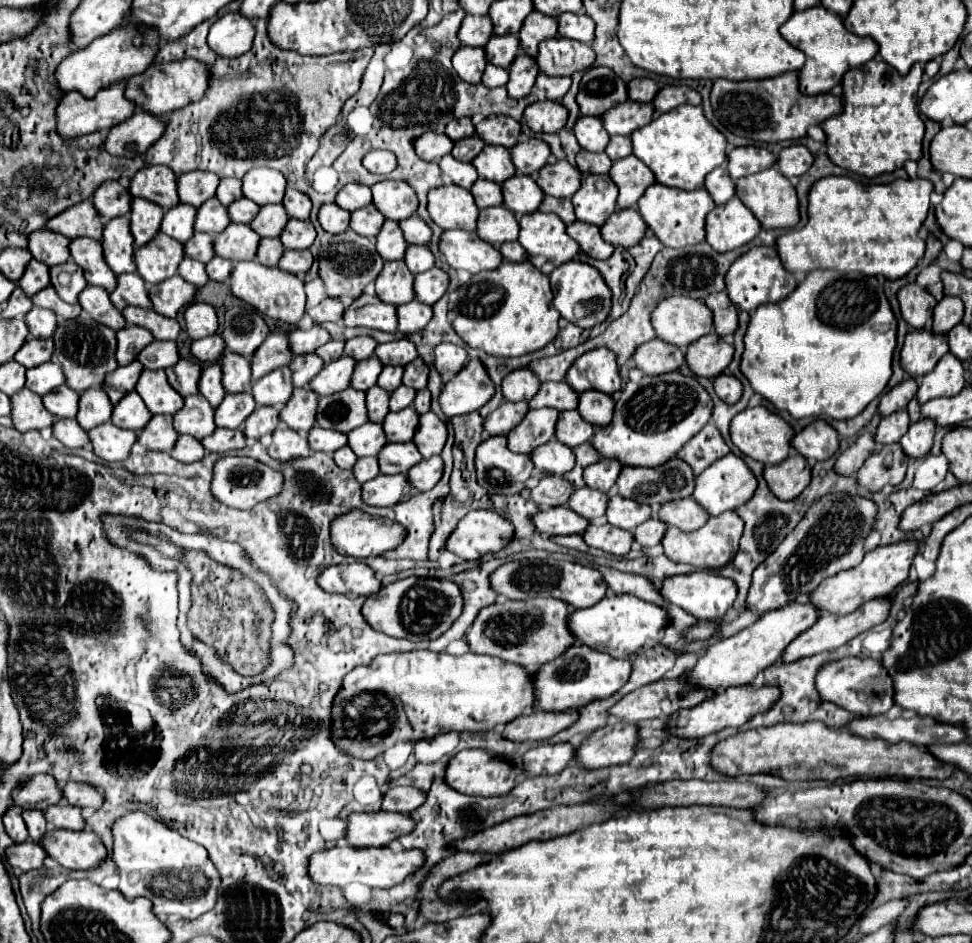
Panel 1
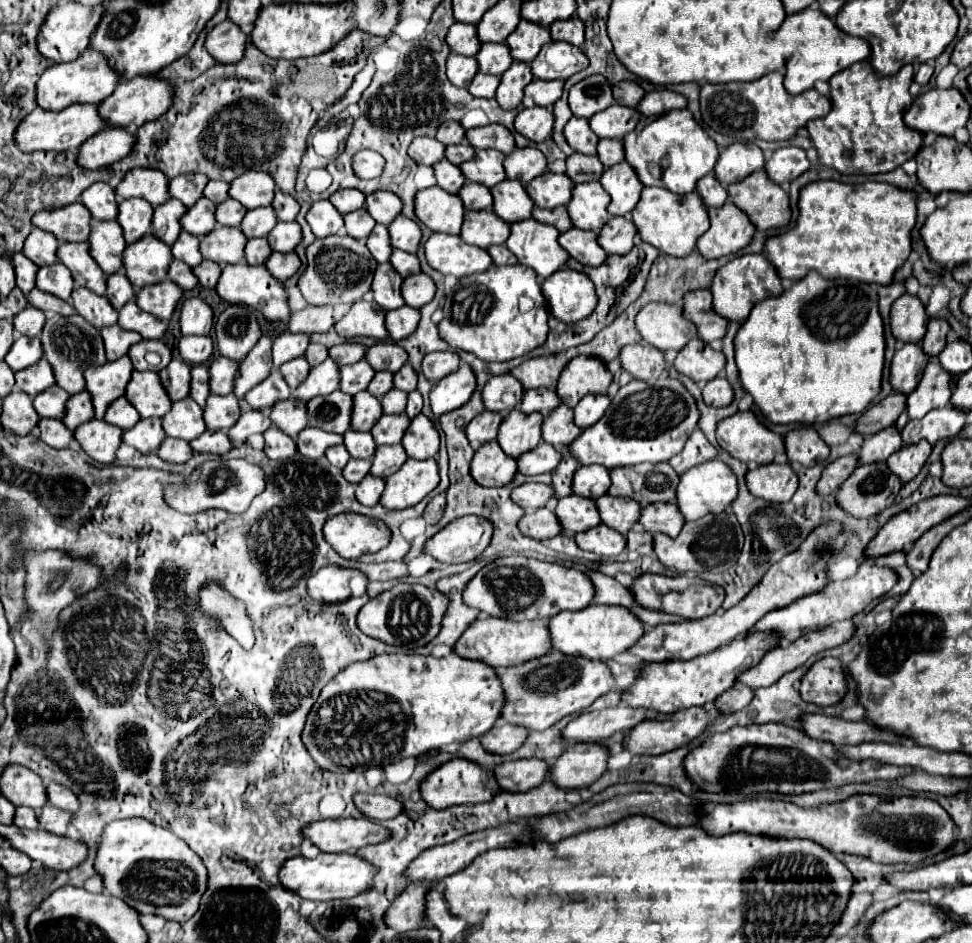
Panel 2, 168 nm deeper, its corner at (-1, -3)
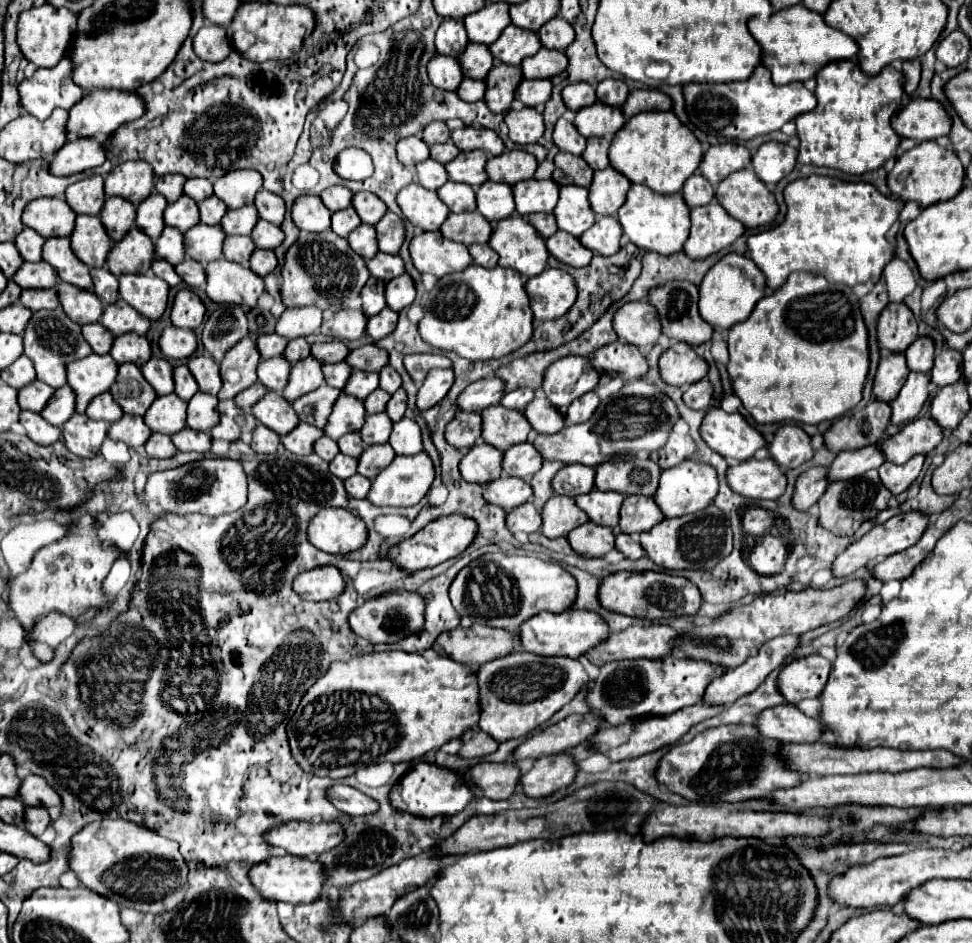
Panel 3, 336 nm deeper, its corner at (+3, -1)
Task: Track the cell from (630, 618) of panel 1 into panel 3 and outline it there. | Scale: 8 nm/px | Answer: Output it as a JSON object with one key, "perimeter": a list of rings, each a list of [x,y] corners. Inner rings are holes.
{"perimeter":[[[568,609],[564,613],[538,613],[536,617],[530,617],[528,621],[524,621],[524,625],[518,627],[518,637],[528,653],[536,653],[542,657],[560,655],[578,659],[608,637],[608,625],[600,617],[596,617],[596,613]]]}

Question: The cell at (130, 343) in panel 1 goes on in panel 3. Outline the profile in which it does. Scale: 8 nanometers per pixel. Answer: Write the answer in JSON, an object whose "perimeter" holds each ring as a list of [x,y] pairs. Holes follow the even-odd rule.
{"perimeter":[[[90,323],[90,325],[82,325],[82,333],[84,339],[88,341],[88,345],[92,347],[94,353],[98,355],[106,355],[112,347],[112,333],[108,333],[108,329],[104,329],[100,323]]]}

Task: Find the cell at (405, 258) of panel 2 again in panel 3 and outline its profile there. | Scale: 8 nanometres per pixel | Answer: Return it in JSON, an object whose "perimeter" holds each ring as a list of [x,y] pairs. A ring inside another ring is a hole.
{"perimeter":[[[376,253],[370,261],[366,261],[366,265],[370,275],[380,281],[390,281],[392,277],[398,277],[400,273],[404,273],[404,263],[398,255]]]}

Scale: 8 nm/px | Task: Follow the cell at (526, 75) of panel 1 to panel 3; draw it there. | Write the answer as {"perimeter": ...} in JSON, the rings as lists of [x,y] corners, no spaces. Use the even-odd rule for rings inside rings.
{"perimeter":[[[496,63],[486,77],[484,101],[492,113],[510,111],[514,91],[522,81],[522,69],[506,63]]]}

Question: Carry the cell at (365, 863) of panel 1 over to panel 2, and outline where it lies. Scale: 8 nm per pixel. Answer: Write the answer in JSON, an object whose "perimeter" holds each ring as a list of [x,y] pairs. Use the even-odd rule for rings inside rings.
{"perimeter":[[[320,853],[314,859],[294,857],[280,869],[280,883],[302,895],[302,899],[310,901],[330,901],[330,899],[348,899],[368,891],[376,877],[376,867],[372,867],[366,859],[360,859],[354,853]]]}

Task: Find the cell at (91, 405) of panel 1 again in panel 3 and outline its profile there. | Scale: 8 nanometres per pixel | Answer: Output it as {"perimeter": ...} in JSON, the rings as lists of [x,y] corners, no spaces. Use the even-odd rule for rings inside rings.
{"perimeter":[[[68,385],[56,389],[52,401],[48,401],[48,405],[40,411],[40,415],[56,427],[62,427],[68,421],[68,417],[72,417],[72,413],[74,413],[74,393]]]}

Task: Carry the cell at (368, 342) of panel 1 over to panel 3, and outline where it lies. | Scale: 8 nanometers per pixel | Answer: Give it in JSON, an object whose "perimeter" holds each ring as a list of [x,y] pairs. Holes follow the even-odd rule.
{"perimeter":[[[328,341],[328,343],[314,343],[310,347],[310,355],[322,363],[340,363],[348,355],[348,347],[342,341]]]}

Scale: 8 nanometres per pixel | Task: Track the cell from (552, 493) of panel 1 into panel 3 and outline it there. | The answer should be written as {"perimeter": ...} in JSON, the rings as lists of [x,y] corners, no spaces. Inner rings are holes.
{"perimeter":[[[498,477],[496,481],[486,483],[484,499],[504,511],[510,511],[532,499],[532,487],[520,477]]]}

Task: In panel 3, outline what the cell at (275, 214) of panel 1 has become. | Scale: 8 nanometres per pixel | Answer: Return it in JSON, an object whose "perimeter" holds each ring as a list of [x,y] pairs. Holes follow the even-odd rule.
{"perimeter":[[[246,205],[242,209],[228,211],[224,219],[220,221],[220,227],[224,229],[226,235],[250,235],[252,227],[258,221],[258,213],[254,205]]]}

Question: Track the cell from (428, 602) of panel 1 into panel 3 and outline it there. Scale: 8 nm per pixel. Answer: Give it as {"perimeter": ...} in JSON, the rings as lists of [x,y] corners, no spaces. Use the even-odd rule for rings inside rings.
{"perimeter":[[[394,591],[394,593],[386,593],[374,599],[364,601],[360,607],[356,607],[350,617],[350,629],[370,641],[370,643],[396,643],[416,631],[422,629],[424,625],[424,599],[418,593],[410,593],[410,591]]]}

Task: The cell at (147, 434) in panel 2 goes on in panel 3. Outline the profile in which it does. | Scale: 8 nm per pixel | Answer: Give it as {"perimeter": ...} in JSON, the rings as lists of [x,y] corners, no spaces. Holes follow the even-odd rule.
{"perimeter":[[[124,415],[122,419],[114,421],[108,429],[110,439],[124,441],[126,445],[130,445],[134,449],[142,447],[148,441],[150,435],[152,435],[152,431],[144,423],[144,419],[138,417],[138,415]]]}

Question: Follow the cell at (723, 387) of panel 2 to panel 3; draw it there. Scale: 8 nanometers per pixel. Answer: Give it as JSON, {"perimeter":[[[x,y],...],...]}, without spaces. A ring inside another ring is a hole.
{"perimeter":[[[702,379],[702,381],[696,381],[692,383],[684,395],[682,395],[682,401],[690,407],[690,409],[696,409],[696,411],[704,411],[712,405],[712,395],[714,395],[714,389],[710,385],[708,379]]]}

